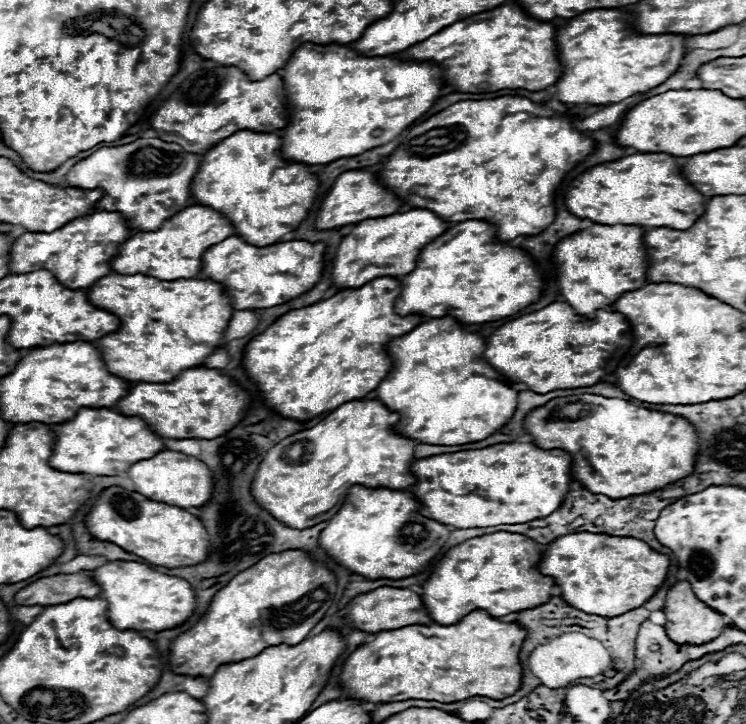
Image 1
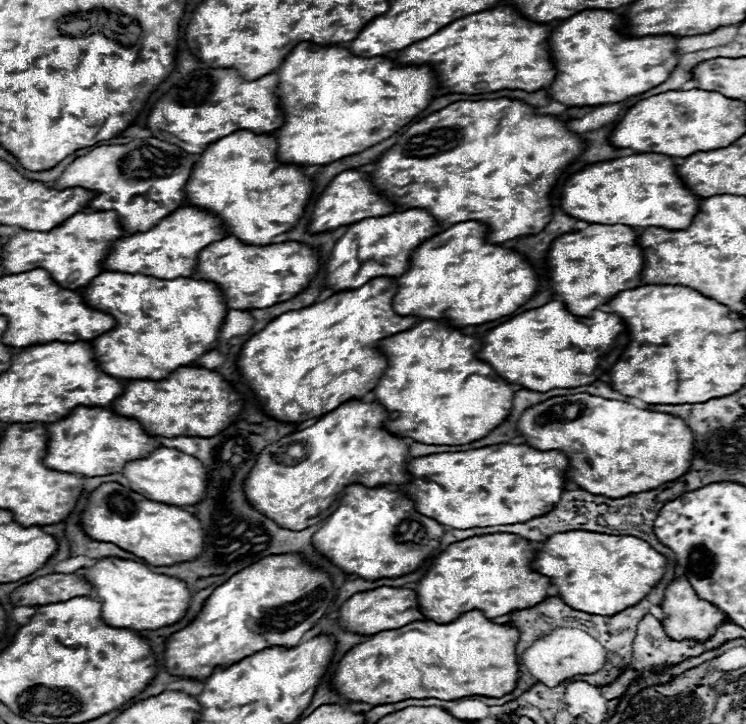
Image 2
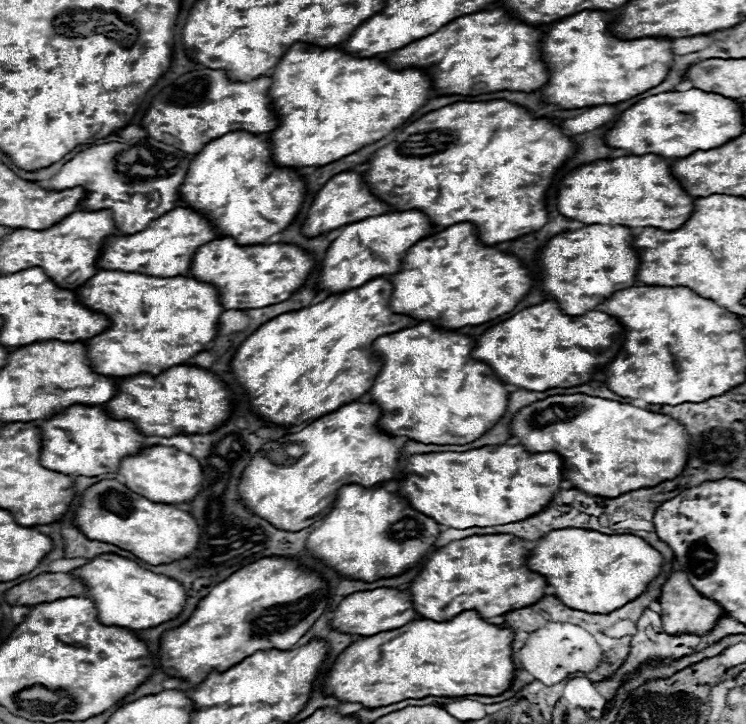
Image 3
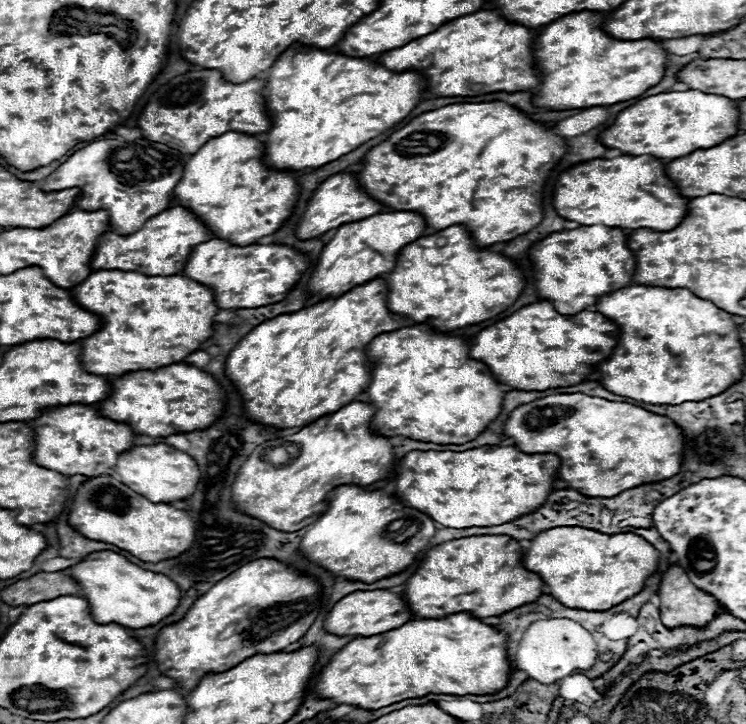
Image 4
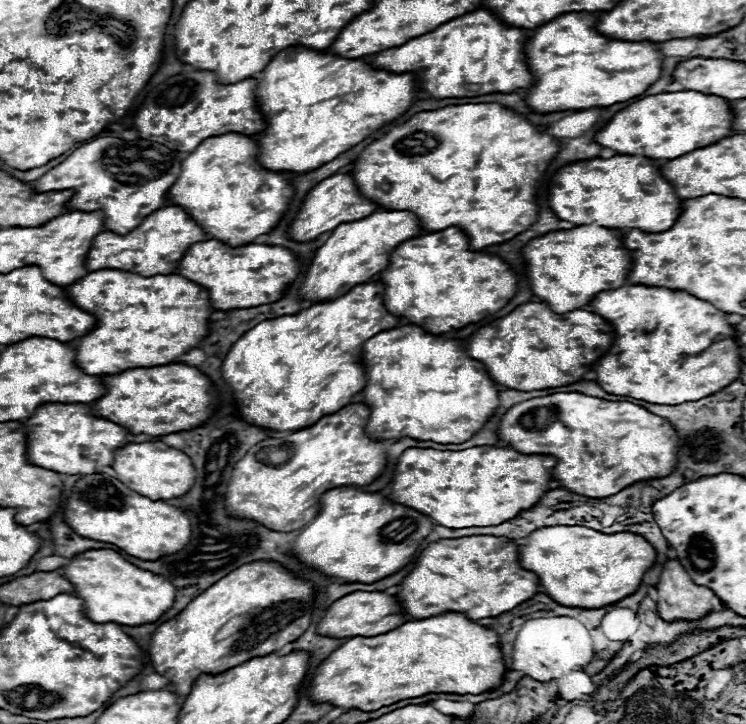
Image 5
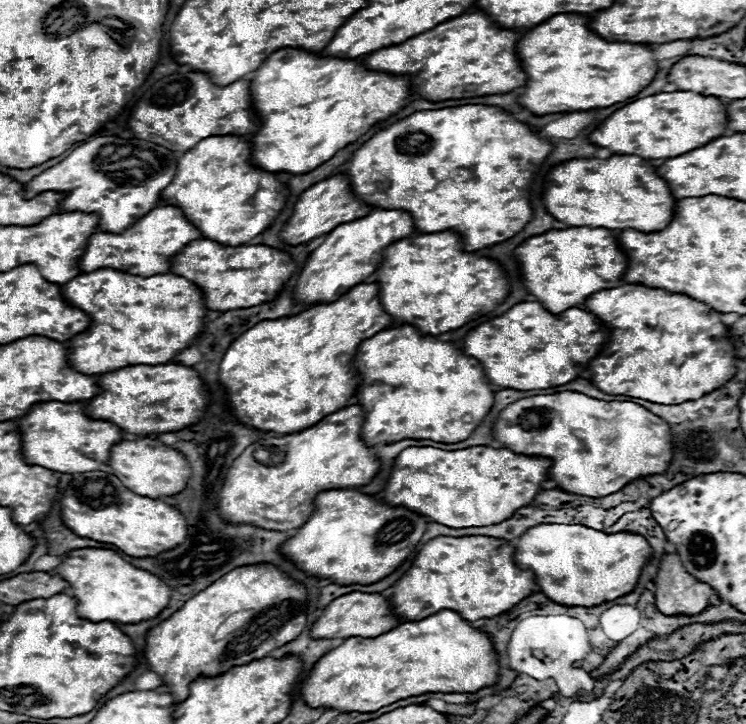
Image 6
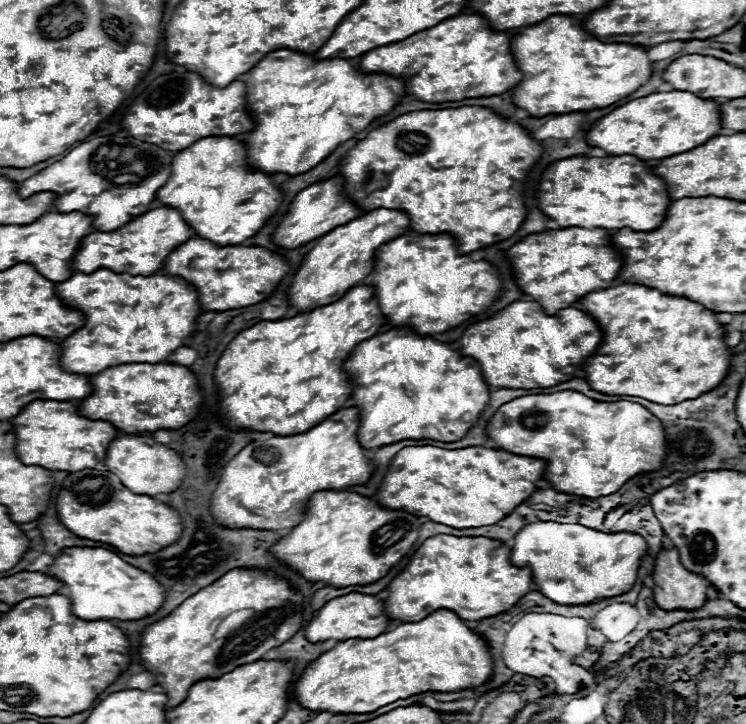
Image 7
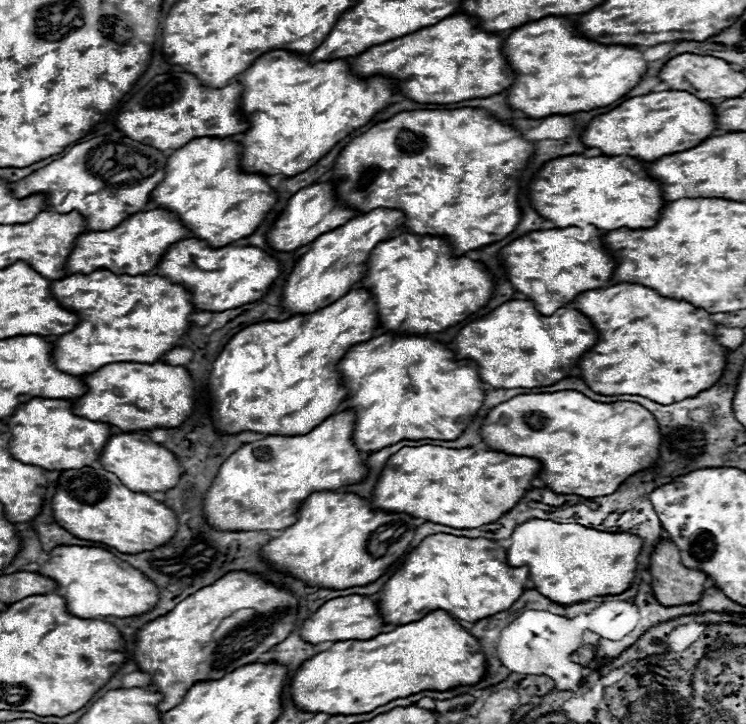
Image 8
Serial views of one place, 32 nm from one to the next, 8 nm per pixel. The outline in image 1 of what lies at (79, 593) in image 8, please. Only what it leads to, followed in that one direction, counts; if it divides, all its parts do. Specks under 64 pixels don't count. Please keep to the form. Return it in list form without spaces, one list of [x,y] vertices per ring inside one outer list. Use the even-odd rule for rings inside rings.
[[[112,560],[86,574],[90,574],[96,584],[100,584],[100,598],[108,602],[108,620],[120,630],[170,630],[188,622],[194,616],[198,604],[196,592],[186,580],[156,572],[140,562]]]

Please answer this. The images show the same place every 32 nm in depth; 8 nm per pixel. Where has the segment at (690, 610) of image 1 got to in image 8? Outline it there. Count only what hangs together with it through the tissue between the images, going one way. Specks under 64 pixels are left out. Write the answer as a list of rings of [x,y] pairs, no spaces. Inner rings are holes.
[[[660,542],[652,554],[652,590],[662,606],[680,606],[680,604],[696,604],[708,586],[712,586],[710,578],[698,570],[690,570],[680,562],[678,548],[672,542]]]

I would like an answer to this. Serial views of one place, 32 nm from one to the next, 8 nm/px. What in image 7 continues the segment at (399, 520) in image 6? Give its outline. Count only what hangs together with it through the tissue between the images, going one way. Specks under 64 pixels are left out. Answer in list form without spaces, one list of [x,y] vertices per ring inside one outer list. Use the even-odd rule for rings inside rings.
[[[348,490],[316,492],[304,522],[292,528],[272,552],[278,560],[292,566],[312,582],[328,582],[330,586],[364,586],[386,576],[404,556],[412,552],[412,544],[420,536],[420,516],[406,510],[390,510],[376,500]]]

